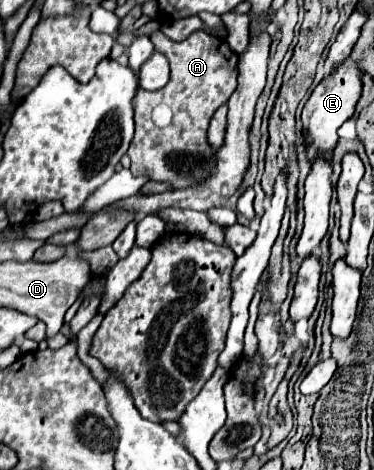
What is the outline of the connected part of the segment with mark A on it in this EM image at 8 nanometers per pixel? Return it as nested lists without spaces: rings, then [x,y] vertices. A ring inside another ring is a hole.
[[[161,31],[151,33],[155,51],[163,53],[171,65],[169,83],[157,93],[139,89],[133,101],[135,109],[135,137],[127,155],[131,157],[131,173],[147,173],[153,181],[171,183],[175,189],[185,189],[213,171],[215,151],[207,143],[207,127],[213,113],[229,101],[237,87],[237,55],[229,49],[225,39],[213,37],[205,31],[195,31],[185,41],[171,41]],[[167,103],[173,111],[173,121],[167,127],[157,127],[151,119],[155,105]]]

